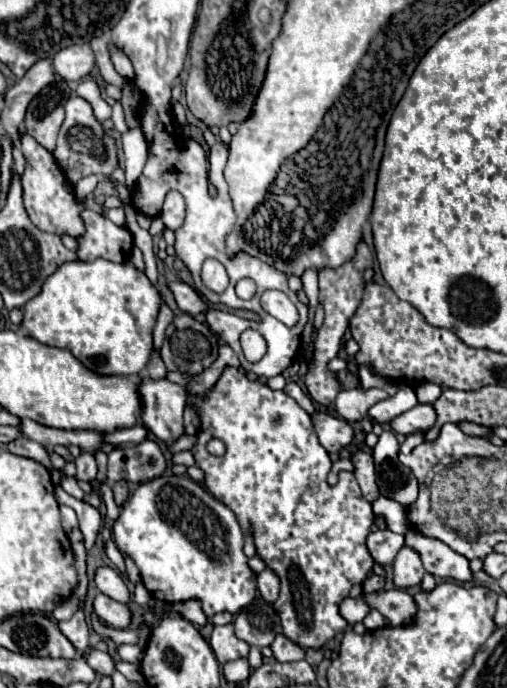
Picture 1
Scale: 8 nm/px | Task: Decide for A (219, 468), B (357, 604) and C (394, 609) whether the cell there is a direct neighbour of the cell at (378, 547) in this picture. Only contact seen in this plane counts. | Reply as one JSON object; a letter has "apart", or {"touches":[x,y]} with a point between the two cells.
{"A":{"touches":[368,549]},"B":"apart","C":"apart"}

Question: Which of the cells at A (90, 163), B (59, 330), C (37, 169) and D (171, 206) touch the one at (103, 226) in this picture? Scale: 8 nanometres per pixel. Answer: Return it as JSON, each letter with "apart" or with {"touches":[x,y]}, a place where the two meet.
{"A":"apart","B":{"touches":[102,258]},"C":{"touches":[82,223]},"D":"apart"}

